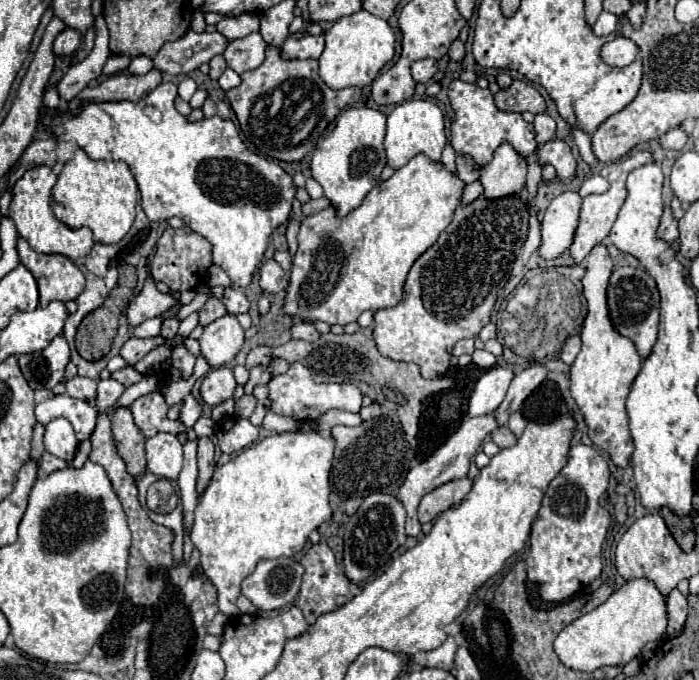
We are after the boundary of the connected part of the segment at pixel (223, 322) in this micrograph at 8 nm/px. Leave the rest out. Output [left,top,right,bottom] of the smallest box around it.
[199,314,245,366]

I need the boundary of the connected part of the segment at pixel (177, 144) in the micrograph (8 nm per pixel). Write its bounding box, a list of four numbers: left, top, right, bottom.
[43,82,297,288]

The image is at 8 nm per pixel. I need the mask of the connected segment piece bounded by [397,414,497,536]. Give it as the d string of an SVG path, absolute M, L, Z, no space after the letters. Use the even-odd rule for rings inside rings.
M493 414L479 416L479 418L463 418L463 422L459 424L459 428L449 434L449 438L439 446L439 450L431 458L427 458L425 462L417 464L407 474L405 484L401 486L401 490L397 494L401 498L401 502L405 504L405 508L407 508L407 536L419 536L421 534L421 524L415 518L415 508L417 508L421 496L427 494L427 492L431 492L433 488L439 488L441 484L447 484L447 482L457 480L457 478L465 478L467 472L469 472L471 458L477 454L479 446L485 442L485 438L491 436L491 432L495 428L497 428L497 422L495 422Z

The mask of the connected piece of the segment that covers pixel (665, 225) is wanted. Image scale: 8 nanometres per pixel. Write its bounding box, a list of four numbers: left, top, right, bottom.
[657,208,679,244]

